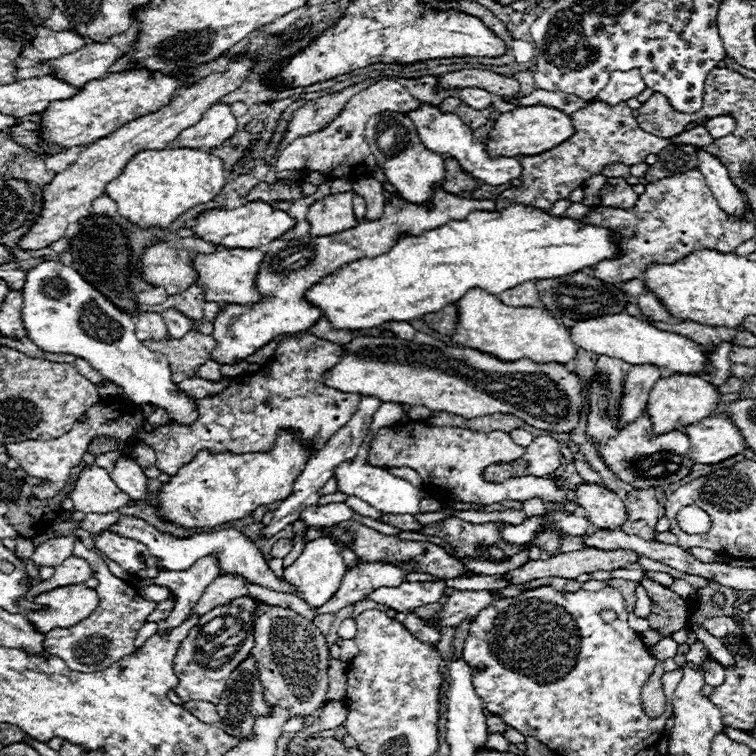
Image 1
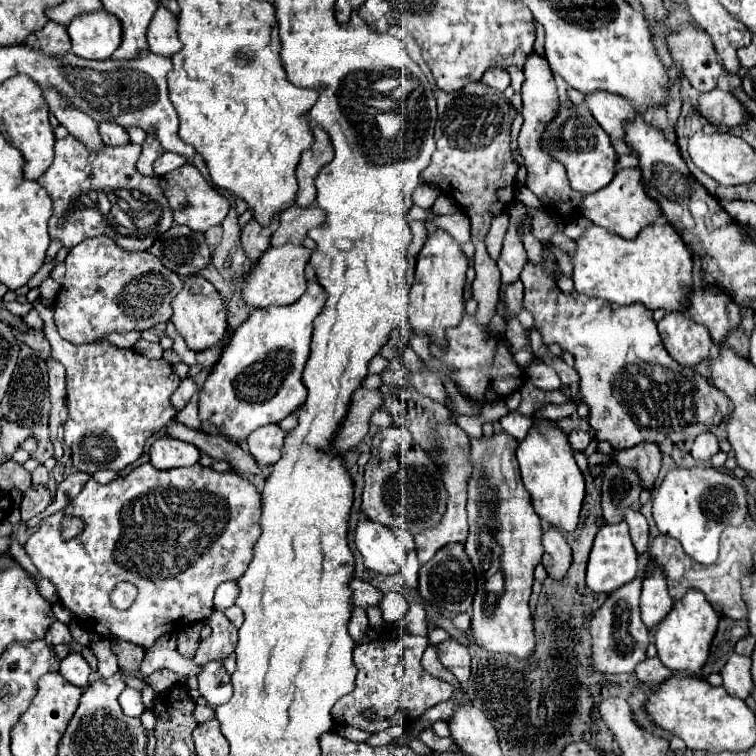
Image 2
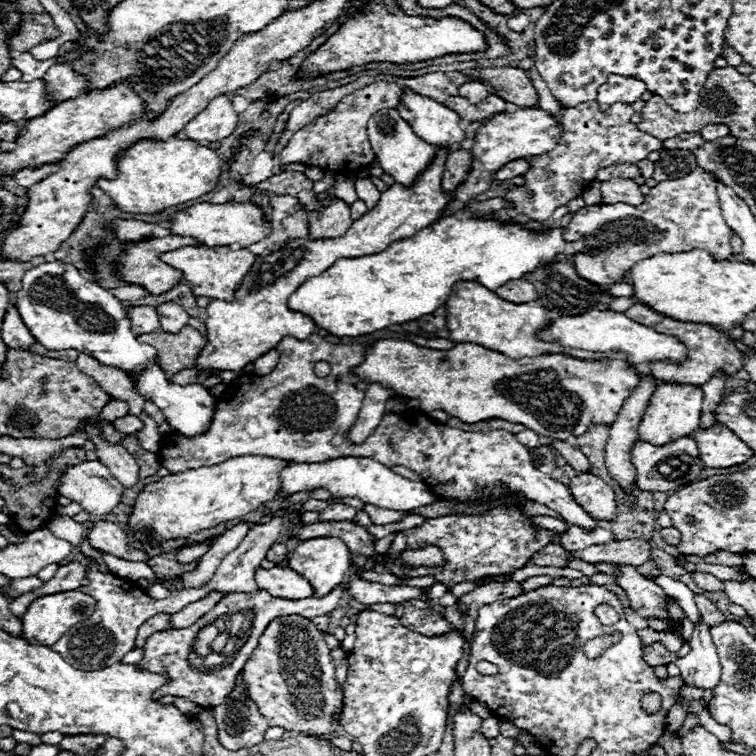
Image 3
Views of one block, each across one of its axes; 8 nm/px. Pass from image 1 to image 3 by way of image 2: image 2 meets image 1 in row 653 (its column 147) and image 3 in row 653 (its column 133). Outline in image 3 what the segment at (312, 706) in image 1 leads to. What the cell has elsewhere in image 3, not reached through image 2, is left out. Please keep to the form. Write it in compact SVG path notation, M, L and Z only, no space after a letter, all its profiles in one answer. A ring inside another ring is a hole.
M282 616L272 620L260 636L258 648L242 668L244 690L256 702L268 726L280 726L288 732L308 732L326 736L336 732L336 712L344 708L344 692L336 682L336 668L330 648L320 632L308 618Z

